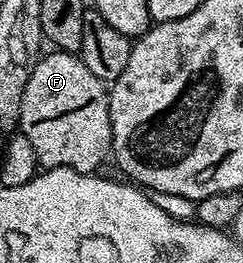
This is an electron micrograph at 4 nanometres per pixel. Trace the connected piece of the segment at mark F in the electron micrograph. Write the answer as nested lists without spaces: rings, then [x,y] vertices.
[[[51,51],[51,54],[40,56],[39,62],[33,67],[33,75],[29,75],[29,83],[25,83],[25,95],[21,95],[21,107],[17,118],[18,132],[32,143],[33,151],[36,153],[38,164],[43,169],[76,169],[78,173],[94,174],[95,169],[103,160],[108,160],[111,153],[111,116],[109,115],[109,96],[108,86],[101,80],[97,79],[97,75],[93,75],[93,71],[89,71],[89,67],[85,67],[83,58],[74,53],[65,53],[62,51]]]

